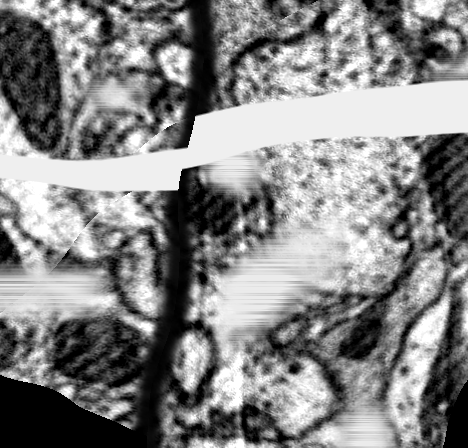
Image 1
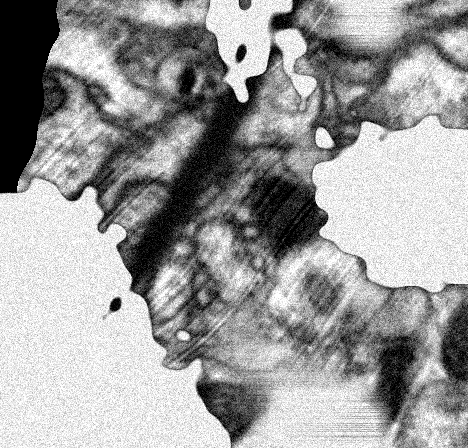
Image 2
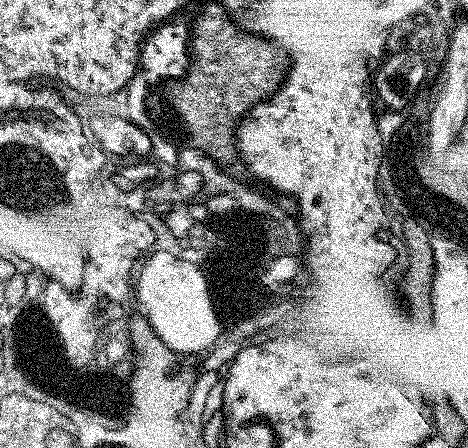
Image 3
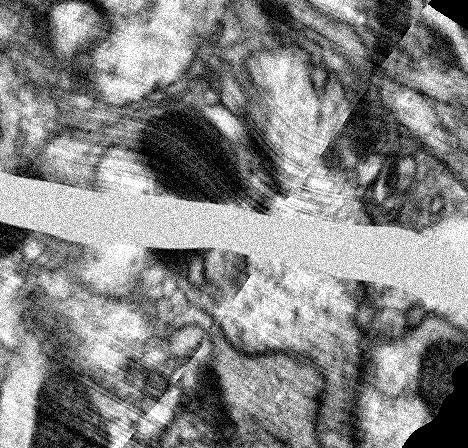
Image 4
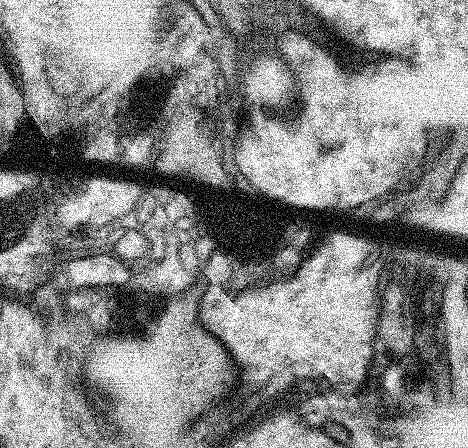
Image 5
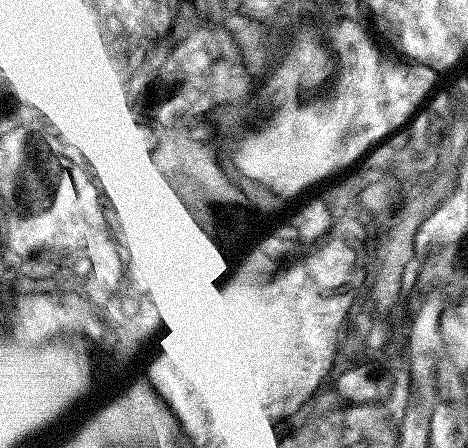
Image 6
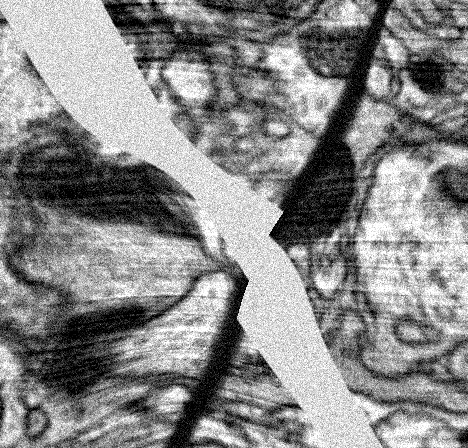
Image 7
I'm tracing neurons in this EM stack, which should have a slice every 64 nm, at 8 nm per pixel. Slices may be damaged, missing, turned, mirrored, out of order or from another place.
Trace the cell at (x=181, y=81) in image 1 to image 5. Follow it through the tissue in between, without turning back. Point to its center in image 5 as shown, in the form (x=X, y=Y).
(x=94, y=269)

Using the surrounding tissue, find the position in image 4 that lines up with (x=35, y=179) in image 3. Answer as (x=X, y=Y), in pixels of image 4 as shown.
(x=79, y=435)

